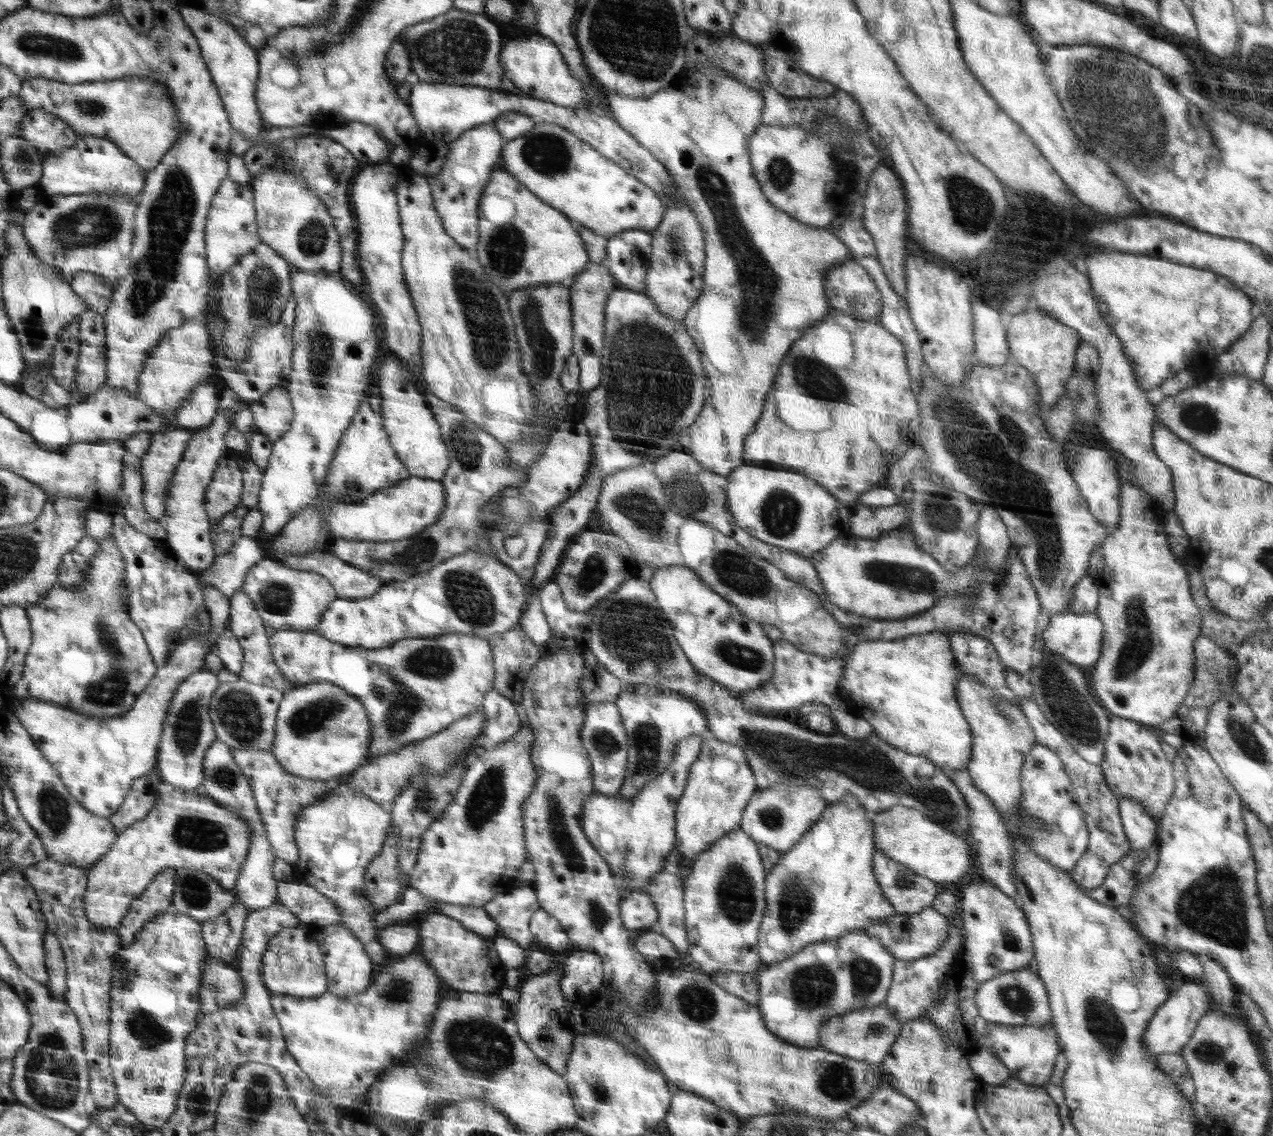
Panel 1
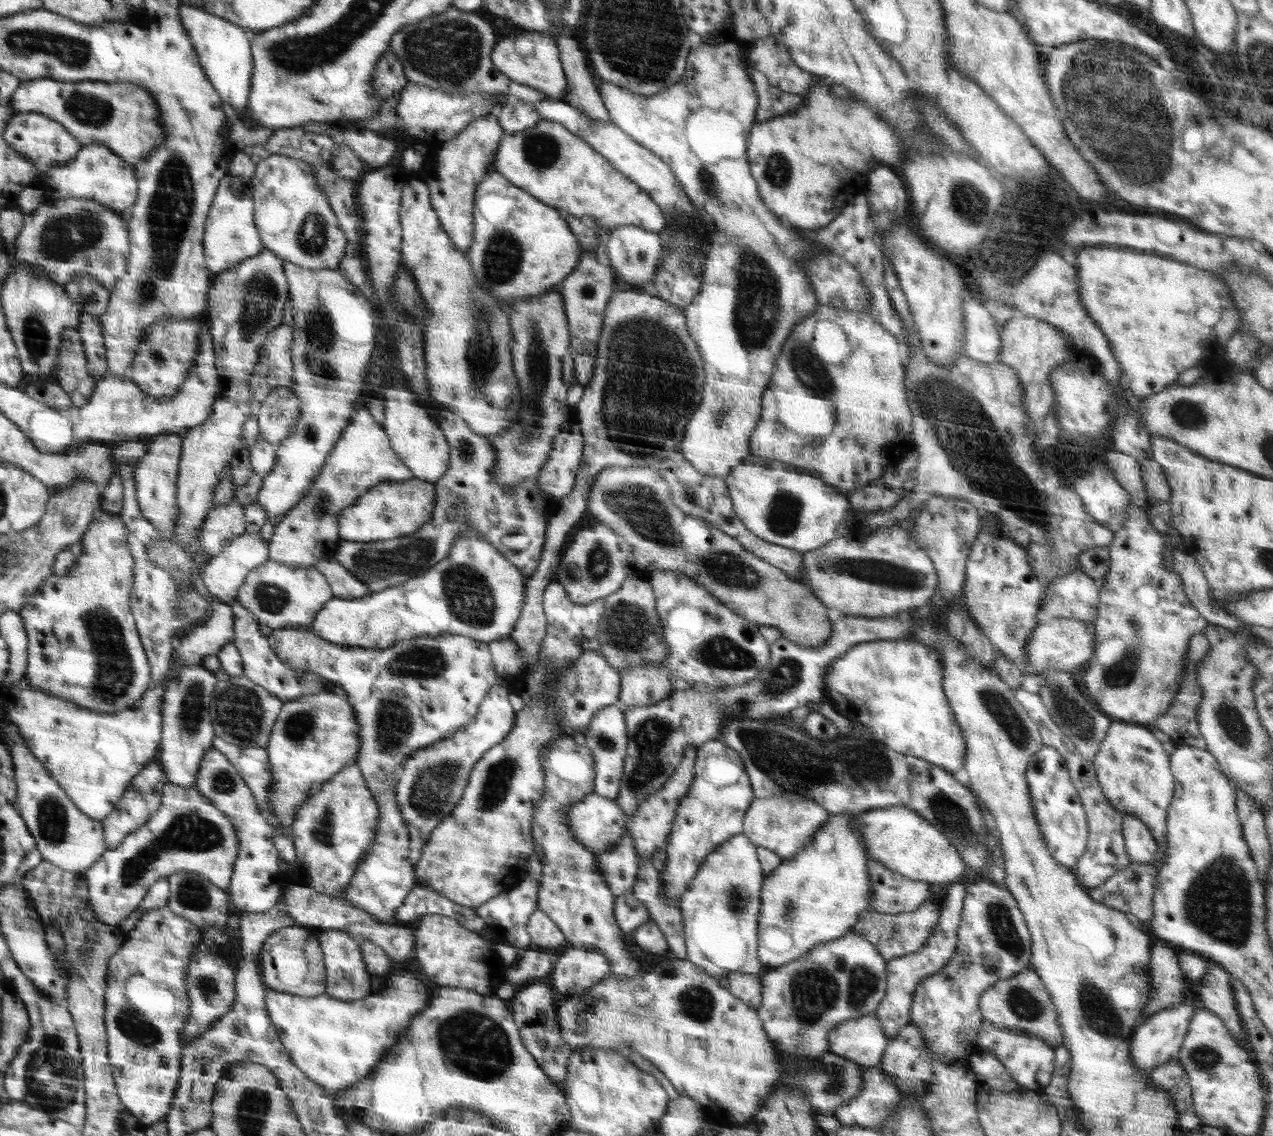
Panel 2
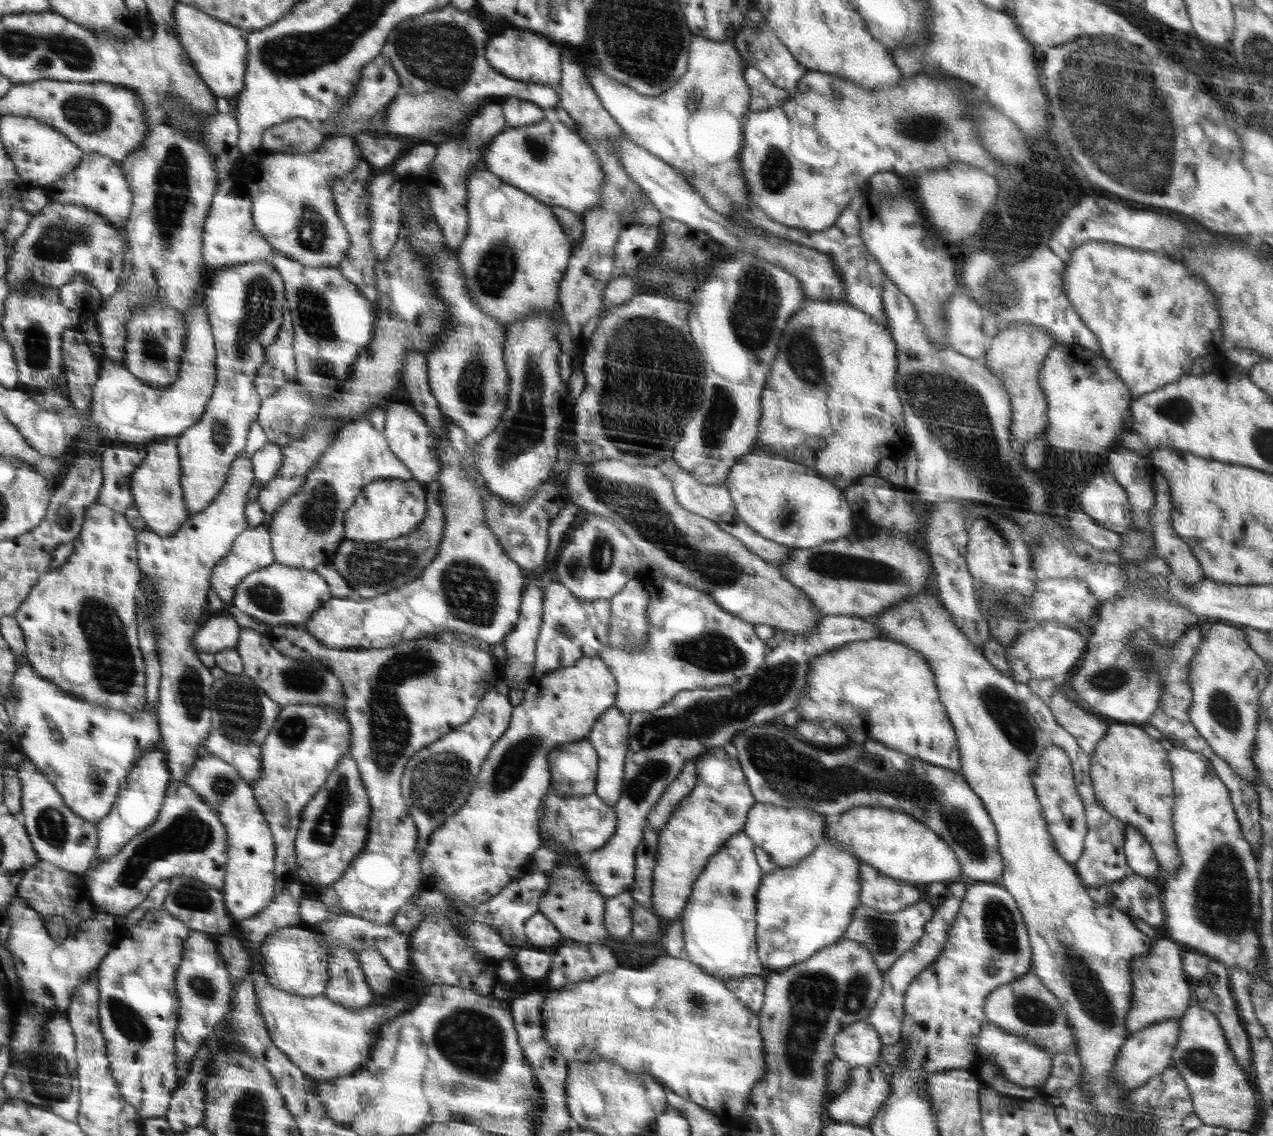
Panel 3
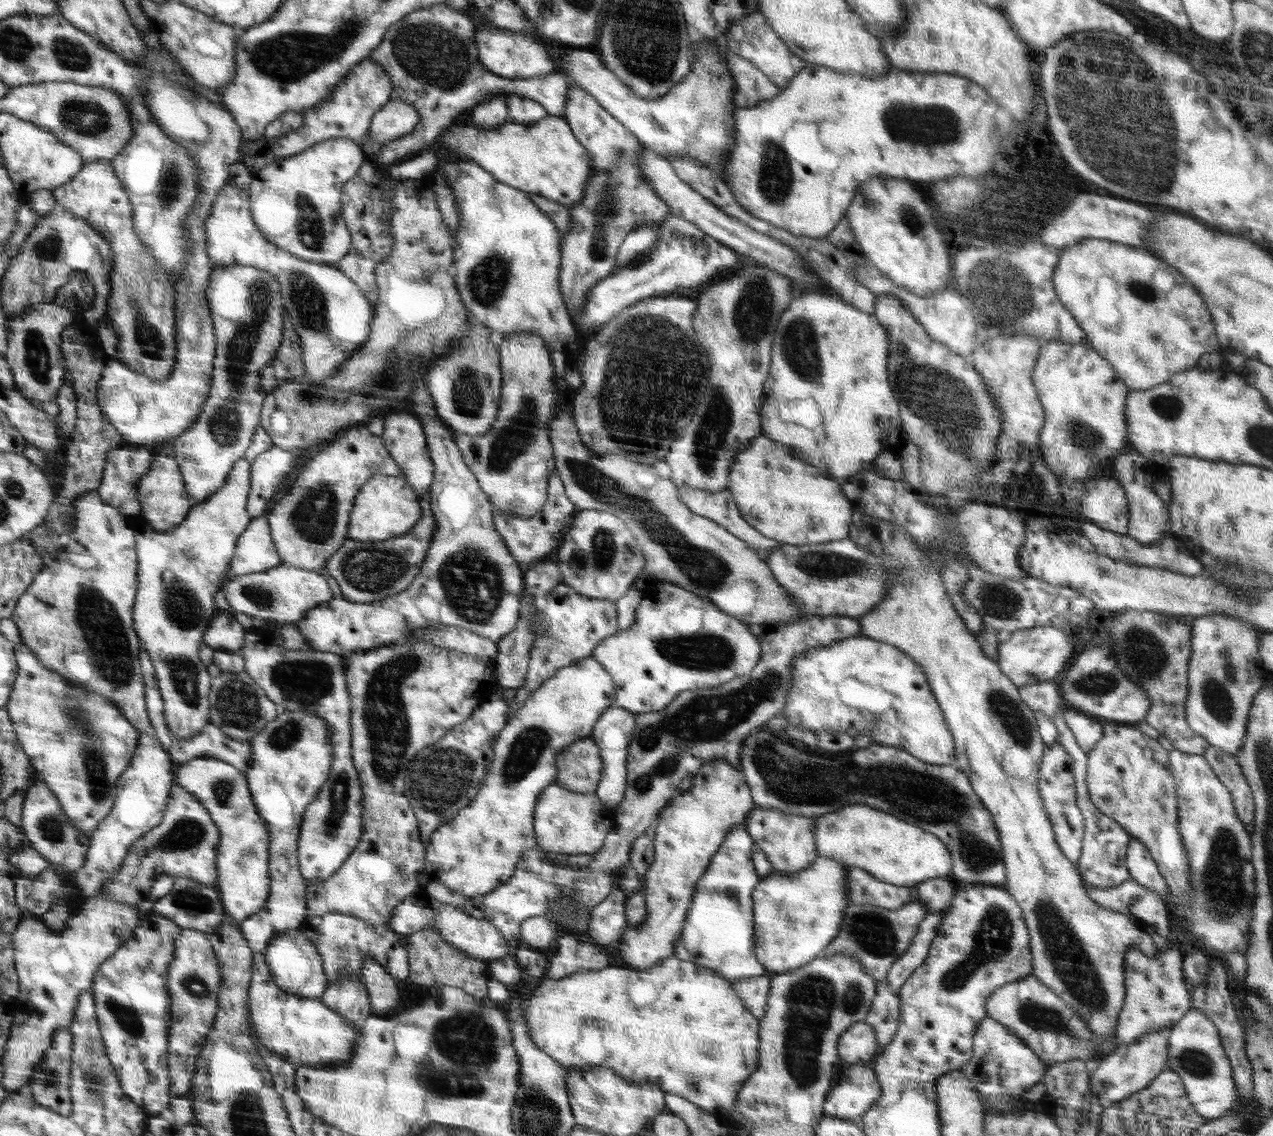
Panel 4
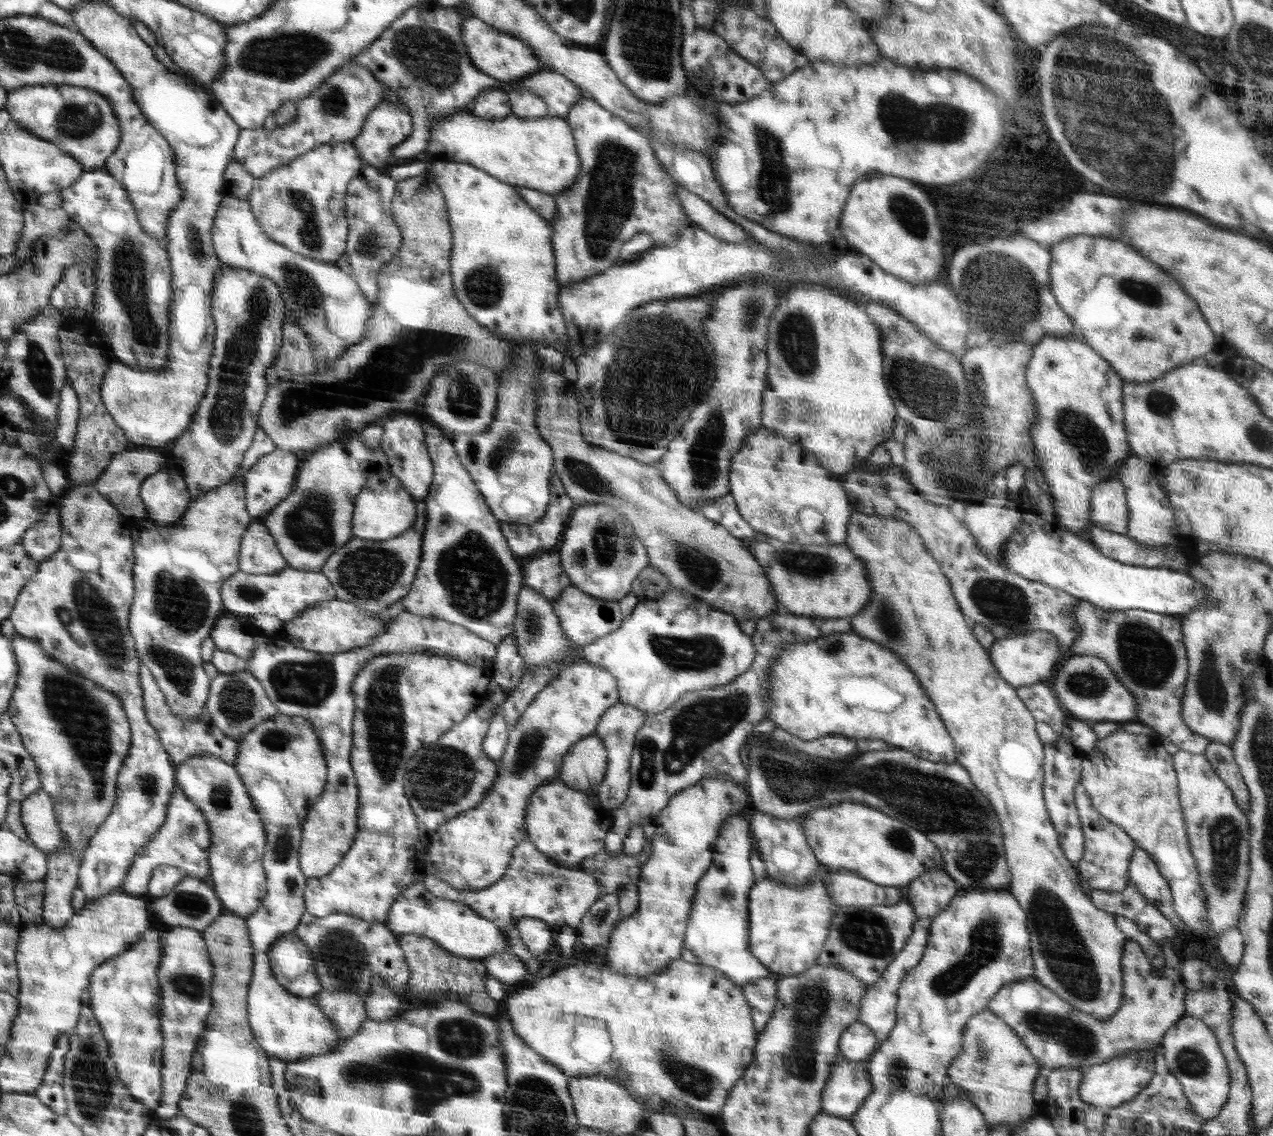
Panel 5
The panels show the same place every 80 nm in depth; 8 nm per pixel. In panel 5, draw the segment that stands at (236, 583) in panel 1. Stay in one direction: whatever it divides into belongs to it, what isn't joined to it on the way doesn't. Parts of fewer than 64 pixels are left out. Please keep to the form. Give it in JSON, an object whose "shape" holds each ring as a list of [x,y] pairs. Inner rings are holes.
{"shape":[[[263,519],[254,520],[241,541],[240,571],[249,574],[276,574],[288,567],[277,542]]]}

